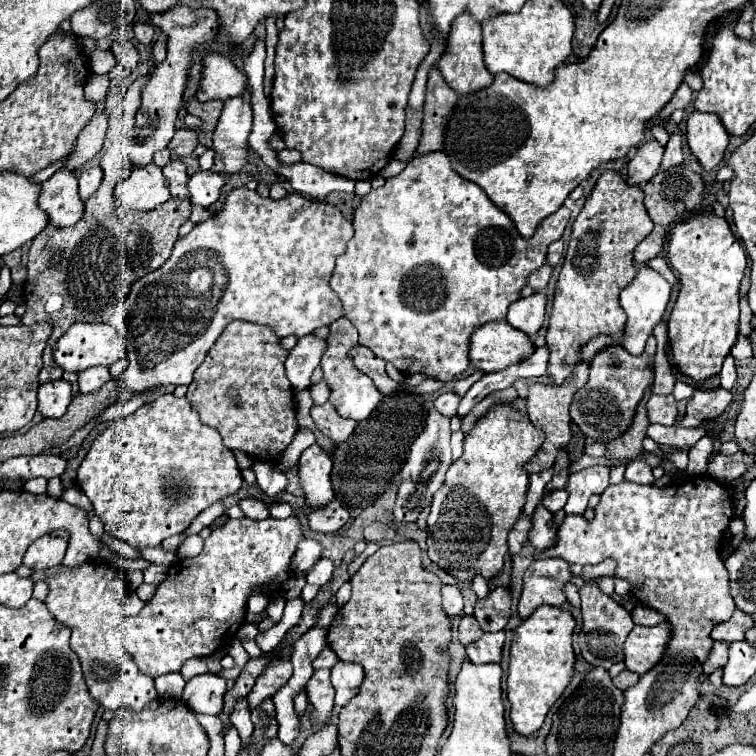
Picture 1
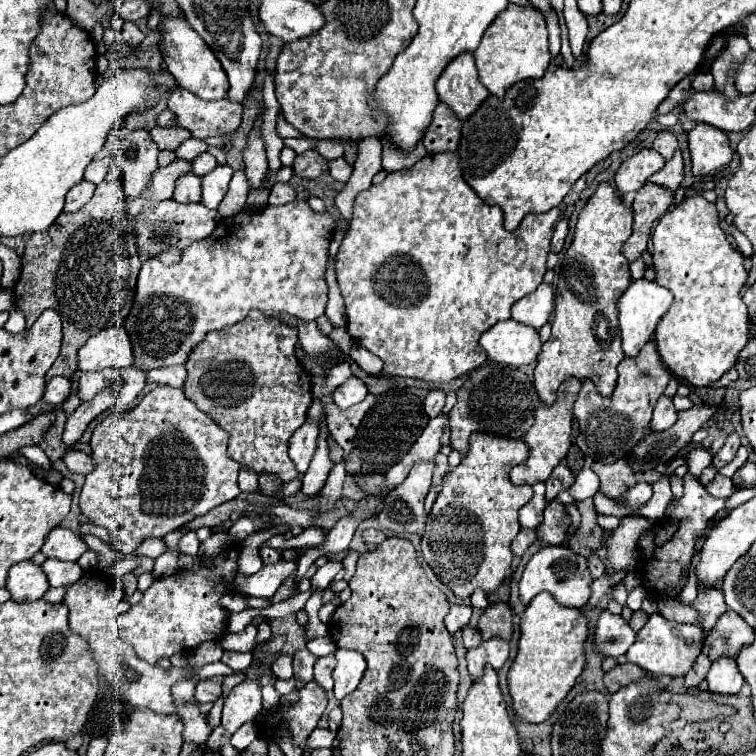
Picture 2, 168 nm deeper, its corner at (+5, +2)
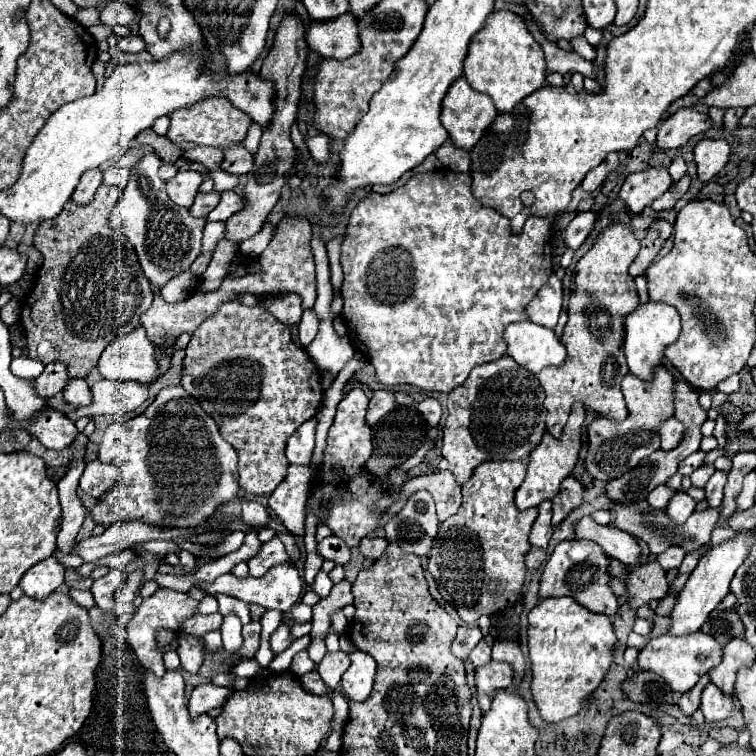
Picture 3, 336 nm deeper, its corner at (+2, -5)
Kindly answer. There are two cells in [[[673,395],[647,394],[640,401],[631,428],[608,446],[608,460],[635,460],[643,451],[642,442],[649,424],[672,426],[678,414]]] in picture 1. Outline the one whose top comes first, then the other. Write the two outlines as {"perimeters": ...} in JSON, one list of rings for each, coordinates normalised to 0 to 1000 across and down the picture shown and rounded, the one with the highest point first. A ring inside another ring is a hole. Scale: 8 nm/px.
{"perimeters":[[[[858,521],[854,530],[854,542],[858,558],[876,561],[877,563],[889,563],[894,560],[897,548],[894,537],[896,526],[890,522]]],[[[858,521],[847,530],[835,566],[804,590],[804,608],[840,608],[849,599],[849,585],[861,561],[853,537],[857,528]]]]}

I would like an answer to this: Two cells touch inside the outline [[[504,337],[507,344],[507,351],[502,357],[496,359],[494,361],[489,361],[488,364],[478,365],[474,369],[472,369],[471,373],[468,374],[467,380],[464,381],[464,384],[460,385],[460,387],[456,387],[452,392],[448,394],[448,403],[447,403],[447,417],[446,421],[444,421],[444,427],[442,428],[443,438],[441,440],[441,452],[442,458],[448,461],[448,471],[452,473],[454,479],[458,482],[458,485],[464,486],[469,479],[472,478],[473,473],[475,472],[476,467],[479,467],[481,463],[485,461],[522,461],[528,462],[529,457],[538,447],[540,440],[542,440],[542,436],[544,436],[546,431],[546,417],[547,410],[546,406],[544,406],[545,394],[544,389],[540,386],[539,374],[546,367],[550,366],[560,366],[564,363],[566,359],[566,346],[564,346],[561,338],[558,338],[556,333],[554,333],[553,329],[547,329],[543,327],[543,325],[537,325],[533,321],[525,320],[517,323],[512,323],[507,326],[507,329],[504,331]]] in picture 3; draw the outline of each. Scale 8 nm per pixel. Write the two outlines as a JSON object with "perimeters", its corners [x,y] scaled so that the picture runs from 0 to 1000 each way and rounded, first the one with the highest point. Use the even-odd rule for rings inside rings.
{"perimeters":[[[[694,423],[677,427],[667,438],[673,472],[700,492],[714,495],[722,485],[741,484],[749,475],[749,458],[731,435]]],[[[672,468],[664,470],[660,475],[653,478],[647,478],[646,481],[632,483],[624,488],[623,493],[619,495],[618,503],[614,504],[614,508],[608,512],[603,512],[598,519],[593,521],[593,533],[591,533],[591,552],[587,557],[587,565],[585,566],[586,579],[583,582],[583,598],[585,606],[593,610],[593,623],[598,626],[601,634],[606,638],[606,642],[614,643],[620,634],[624,632],[626,626],[628,624],[630,618],[634,618],[636,612],[642,610],[690,610],[698,611],[700,604],[712,591],[717,577],[720,577],[722,570],[722,552],[724,542],[720,537],[721,521],[720,515],[714,511],[713,495],[706,495],[694,488],[693,484],[685,483],[677,472],[673,472]]]]}

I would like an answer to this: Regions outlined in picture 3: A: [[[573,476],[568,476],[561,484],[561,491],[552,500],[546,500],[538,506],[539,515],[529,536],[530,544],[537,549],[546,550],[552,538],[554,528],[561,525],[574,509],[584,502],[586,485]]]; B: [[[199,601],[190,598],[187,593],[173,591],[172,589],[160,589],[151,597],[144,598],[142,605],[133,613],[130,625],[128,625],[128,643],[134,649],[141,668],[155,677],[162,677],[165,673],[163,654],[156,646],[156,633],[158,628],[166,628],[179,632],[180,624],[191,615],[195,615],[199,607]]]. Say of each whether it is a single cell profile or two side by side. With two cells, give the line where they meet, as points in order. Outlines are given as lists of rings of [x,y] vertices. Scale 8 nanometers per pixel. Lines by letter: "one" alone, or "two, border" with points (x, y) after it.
A: two, border (551, 500), (552, 515), (550, 521), (553, 528)
B: one

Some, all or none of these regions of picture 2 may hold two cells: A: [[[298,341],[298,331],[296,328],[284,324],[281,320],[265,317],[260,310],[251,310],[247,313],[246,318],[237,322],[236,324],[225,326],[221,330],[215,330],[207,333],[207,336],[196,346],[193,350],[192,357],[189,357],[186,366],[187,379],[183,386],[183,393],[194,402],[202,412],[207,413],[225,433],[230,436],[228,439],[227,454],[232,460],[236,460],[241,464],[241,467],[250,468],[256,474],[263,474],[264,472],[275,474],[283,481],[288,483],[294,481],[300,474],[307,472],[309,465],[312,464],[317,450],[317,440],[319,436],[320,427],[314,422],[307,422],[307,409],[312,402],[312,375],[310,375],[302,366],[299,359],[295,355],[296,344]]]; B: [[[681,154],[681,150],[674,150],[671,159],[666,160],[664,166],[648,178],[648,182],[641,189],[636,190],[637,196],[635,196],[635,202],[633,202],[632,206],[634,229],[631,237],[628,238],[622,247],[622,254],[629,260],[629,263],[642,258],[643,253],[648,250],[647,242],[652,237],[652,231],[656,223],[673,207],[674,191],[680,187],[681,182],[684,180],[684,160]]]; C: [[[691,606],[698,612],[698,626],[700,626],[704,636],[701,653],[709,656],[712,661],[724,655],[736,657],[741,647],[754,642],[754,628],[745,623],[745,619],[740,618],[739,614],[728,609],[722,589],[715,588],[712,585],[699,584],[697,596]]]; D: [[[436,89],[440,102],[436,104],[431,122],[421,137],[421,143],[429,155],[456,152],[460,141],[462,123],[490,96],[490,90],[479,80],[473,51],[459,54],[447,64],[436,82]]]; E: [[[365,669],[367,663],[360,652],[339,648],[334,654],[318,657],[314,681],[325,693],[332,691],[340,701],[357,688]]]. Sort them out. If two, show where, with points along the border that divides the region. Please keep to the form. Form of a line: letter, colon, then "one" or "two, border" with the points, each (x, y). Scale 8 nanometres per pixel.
A: two, border (306, 422), (288, 439), (288, 455), (300, 473)
B: two, border (648, 181), (664, 185), (673, 191)
C: two, border (728, 609), (717, 620), (705, 637)
D: two, border (440, 101), (443, 101), (462, 122)
E: two, border (334, 654), (335, 664), (331, 672), (332, 690)

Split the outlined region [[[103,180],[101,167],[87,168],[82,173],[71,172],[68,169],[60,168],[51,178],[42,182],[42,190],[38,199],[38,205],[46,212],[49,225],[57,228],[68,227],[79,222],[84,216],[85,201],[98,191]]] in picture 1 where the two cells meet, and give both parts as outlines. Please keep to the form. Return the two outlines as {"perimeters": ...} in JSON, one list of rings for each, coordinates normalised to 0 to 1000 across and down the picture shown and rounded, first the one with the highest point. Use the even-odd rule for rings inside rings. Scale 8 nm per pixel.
{"perimeters":[[[[134,221],[115,222],[108,229],[102,230],[104,258],[111,266],[119,262],[130,253],[132,242],[136,238],[136,226]]],[[[79,222],[67,235],[56,241],[56,251],[50,263],[50,271],[61,280],[65,298],[75,302],[90,300],[104,294],[111,286],[112,266],[106,262],[102,228]]]]}

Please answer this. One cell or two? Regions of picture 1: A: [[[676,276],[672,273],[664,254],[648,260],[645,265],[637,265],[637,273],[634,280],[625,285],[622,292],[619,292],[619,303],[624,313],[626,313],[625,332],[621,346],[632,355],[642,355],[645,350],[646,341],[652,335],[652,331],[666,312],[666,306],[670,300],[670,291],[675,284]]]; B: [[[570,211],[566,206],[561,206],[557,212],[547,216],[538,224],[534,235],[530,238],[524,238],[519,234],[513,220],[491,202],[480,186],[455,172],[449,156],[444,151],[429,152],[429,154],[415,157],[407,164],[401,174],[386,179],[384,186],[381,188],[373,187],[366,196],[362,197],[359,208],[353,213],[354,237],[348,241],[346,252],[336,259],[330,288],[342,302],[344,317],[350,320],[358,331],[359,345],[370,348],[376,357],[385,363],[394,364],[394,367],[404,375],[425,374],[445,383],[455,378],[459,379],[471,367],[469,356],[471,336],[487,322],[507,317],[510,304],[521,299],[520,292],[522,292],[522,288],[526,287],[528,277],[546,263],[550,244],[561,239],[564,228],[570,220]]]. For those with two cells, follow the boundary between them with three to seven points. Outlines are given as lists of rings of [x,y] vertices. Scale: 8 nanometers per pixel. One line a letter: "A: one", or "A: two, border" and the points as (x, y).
A: two, border (645, 266), (657, 271), (671, 285)
B: one

